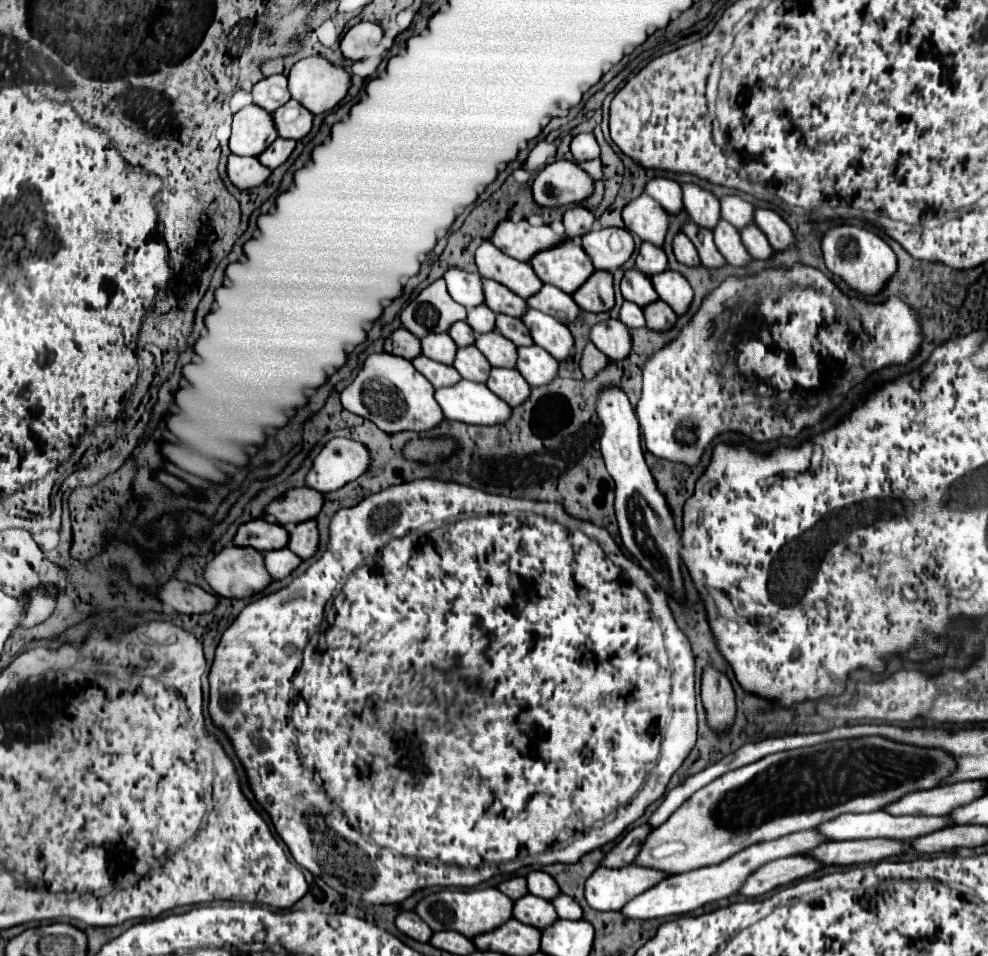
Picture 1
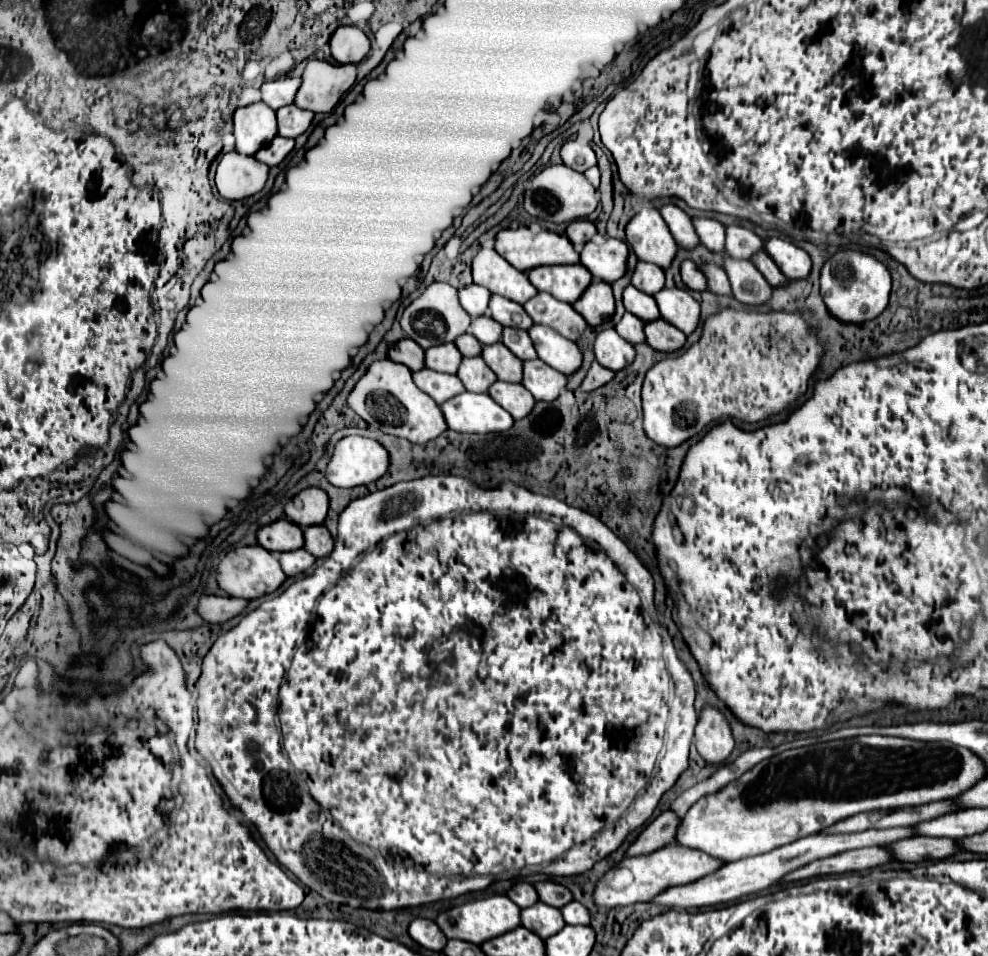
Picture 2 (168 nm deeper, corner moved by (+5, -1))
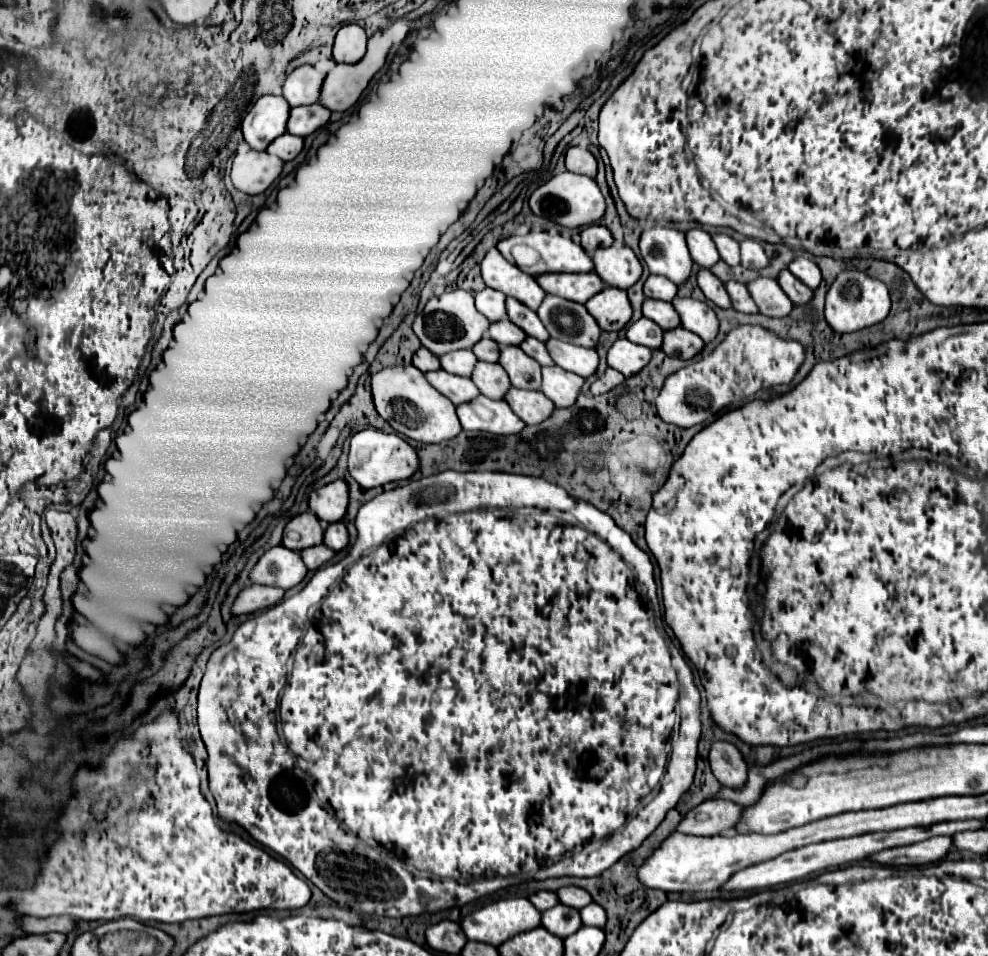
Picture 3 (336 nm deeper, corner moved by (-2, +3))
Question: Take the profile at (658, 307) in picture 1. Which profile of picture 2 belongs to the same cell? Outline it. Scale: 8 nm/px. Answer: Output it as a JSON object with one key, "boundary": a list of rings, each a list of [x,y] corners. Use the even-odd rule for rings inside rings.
{"boundary":[[[663,319],[647,323],[645,335],[647,335],[647,343],[653,349],[659,349],[661,353],[673,353],[673,351],[681,349],[687,341],[687,337],[679,329],[675,329],[671,323],[667,323]]]}

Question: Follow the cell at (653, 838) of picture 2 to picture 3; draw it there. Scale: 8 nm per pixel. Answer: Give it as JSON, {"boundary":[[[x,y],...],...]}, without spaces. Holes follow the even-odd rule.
{"boundary":[[[704,801],[690,809],[676,825],[676,833],[684,835],[720,835],[732,831],[740,805],[728,805],[728,801]]]}

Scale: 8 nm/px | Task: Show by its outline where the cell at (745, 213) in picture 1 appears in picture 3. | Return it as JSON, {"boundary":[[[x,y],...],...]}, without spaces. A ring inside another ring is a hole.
{"boundary":[[[742,239],[740,241],[740,257],[742,257],[742,265],[744,267],[752,267],[752,269],[762,269],[768,265],[766,253],[762,249],[762,243],[758,239]]]}

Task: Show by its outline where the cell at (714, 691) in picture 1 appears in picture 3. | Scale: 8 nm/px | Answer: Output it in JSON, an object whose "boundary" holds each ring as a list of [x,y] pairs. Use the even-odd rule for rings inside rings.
{"boundary":[[[714,741],[708,761],[720,785],[740,785],[740,781],[744,781],[744,773],[748,771],[742,753],[730,741]]]}

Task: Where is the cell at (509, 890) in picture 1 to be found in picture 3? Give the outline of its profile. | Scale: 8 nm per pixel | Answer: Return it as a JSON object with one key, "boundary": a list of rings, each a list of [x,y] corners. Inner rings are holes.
{"boundary":[[[538,891],[538,893],[530,895],[528,899],[532,901],[532,905],[534,905],[538,911],[550,909],[550,907],[554,907],[554,905],[558,903],[558,897],[556,897],[554,891]]]}

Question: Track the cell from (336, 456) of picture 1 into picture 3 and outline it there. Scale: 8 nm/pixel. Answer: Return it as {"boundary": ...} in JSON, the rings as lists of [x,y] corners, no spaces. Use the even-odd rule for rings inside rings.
{"boundary":[[[364,429],[352,435],[350,439],[350,453],[348,453],[348,473],[352,479],[364,487],[380,487],[392,481],[408,479],[418,469],[418,455],[416,451],[398,435],[386,435],[378,429]]]}

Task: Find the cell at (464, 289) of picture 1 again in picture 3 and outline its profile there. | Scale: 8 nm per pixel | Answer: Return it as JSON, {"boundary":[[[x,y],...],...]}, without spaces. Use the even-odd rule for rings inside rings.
{"boundary":[[[482,289],[474,295],[476,299],[476,309],[488,319],[488,321],[500,321],[506,317],[506,307],[504,307],[504,299],[506,295],[496,291],[496,289]]]}

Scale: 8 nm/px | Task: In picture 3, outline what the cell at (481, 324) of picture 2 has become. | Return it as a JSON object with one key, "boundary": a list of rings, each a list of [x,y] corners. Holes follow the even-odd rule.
{"boundary":[[[500,319],[490,323],[488,335],[498,345],[520,345],[520,341],[526,337],[526,333],[520,327],[516,327],[510,319]]]}

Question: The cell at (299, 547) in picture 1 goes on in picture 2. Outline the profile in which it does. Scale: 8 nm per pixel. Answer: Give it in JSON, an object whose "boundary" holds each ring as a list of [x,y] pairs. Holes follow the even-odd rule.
{"boundary":[[[311,525],[303,529],[305,549],[315,557],[327,557],[333,551],[333,537],[325,525]]]}

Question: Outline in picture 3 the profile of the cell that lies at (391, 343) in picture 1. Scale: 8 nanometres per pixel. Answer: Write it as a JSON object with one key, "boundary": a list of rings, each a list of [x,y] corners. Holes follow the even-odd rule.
{"boundary":[[[418,349],[416,353],[414,353],[414,357],[412,357],[412,363],[422,371],[422,373],[426,373],[426,371],[436,371],[436,369],[440,369],[440,363],[438,363],[438,357],[434,355],[434,353],[428,353],[428,349]]]}

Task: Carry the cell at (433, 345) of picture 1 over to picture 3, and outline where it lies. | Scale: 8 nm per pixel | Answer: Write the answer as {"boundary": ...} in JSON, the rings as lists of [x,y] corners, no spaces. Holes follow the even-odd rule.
{"boundary":[[[470,349],[462,351],[450,351],[440,357],[440,365],[444,371],[452,375],[472,375],[472,369],[476,365],[476,355]]]}

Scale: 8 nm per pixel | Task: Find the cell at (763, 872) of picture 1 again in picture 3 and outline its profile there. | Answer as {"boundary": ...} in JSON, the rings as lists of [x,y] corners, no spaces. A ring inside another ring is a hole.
{"boundary":[[[930,837],[920,843],[878,851],[868,861],[878,865],[926,865],[942,859],[952,849],[950,837]]]}

